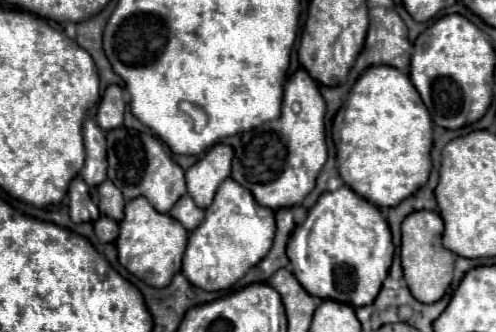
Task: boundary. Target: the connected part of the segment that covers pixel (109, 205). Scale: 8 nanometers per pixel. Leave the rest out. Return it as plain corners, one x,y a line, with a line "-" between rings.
105,180
103,184
97,186
99,190
99,212
103,216
113,218
115,222
123,220
123,208
125,208
125,198
119,192
119,188
115,188
115,184
111,184
111,180

